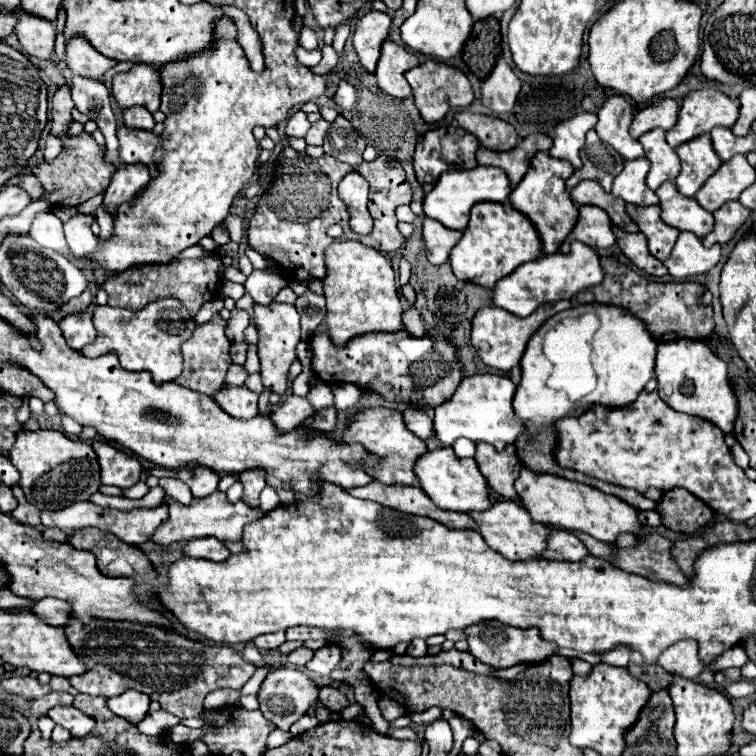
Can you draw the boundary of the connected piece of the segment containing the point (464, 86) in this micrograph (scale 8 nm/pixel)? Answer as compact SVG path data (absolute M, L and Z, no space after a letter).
M426 60L424 64L408 70L406 80L412 86L414 100L416 100L416 106L420 110L422 118L426 122L430 122L430 124L440 122L450 110L468 108L472 104L472 100L474 100L474 92L472 92L472 86L470 86L470 80L466 78L466 74L460 68L444 64L444 62Z

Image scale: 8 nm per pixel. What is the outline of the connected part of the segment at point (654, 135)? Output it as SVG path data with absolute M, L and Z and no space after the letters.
M654 128L652 132L646 132L638 138L644 146L646 158L650 160L650 172L646 178L646 184L650 190L656 190L662 182L674 180L680 172L680 160L678 154L668 146L664 132L660 128Z

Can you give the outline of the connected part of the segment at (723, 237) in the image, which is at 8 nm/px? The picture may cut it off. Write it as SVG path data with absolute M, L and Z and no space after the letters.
M730 200L728 204L724 204L722 208L718 208L714 212L714 230L702 238L704 246L712 246L712 244L726 244L734 232L746 222L746 218L750 216L750 210L744 208L738 200Z

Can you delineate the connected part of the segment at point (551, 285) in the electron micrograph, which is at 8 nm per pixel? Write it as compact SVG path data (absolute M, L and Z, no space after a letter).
M572 242L572 252L570 254L550 254L550 256L540 256L536 260L530 260L522 264L512 276L506 276L496 282L492 302L498 308L504 308L516 316L530 316L540 304L544 302L558 302L558 300L570 300L574 294L578 294L584 288L600 284L604 278L604 272L600 268L598 254L580 242Z

